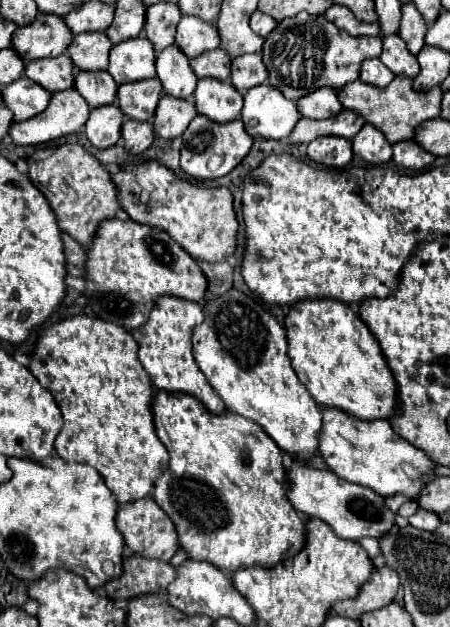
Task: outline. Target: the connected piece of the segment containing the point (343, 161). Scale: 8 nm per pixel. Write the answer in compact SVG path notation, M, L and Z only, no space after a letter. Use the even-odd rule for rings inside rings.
M318 138L308 144L308 156L330 168L344 168L352 160L352 146L346 138Z

